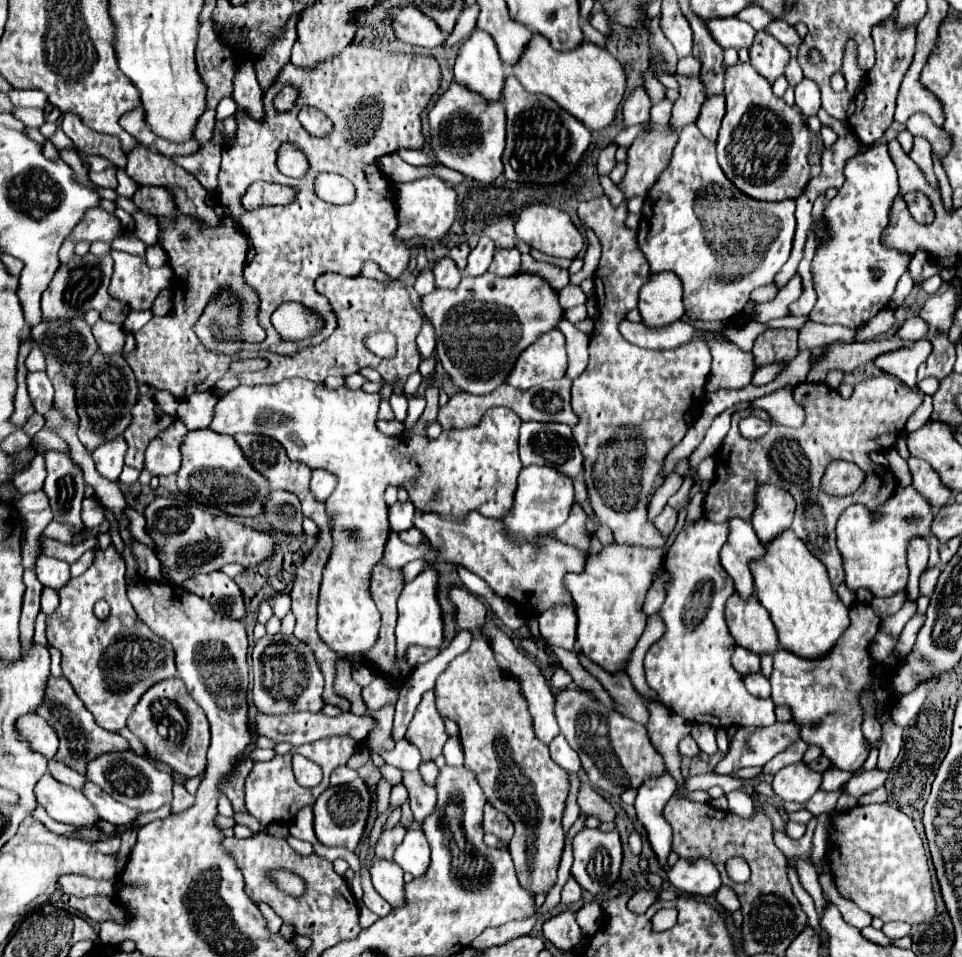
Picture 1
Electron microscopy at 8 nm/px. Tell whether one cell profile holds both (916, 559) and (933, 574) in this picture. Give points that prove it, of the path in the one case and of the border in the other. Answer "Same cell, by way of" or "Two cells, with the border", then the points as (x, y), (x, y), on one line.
Two cells, with the border (922, 594), (919, 589), (919, 583), (923, 571), (926, 571), (927, 569)

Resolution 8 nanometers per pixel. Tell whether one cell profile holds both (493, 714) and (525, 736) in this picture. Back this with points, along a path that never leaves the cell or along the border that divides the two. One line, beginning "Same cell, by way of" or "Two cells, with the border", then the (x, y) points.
Same cell, by way of (526, 735)

